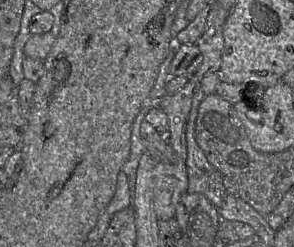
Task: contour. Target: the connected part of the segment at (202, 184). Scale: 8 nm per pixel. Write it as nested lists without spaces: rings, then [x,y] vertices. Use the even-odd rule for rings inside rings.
[[[201,84],[195,87],[192,106],[186,126],[186,144],[188,156],[186,168],[188,175],[188,193],[203,194],[217,209],[224,204],[226,192],[222,174],[207,160],[195,138],[195,126],[199,106],[206,94]]]

